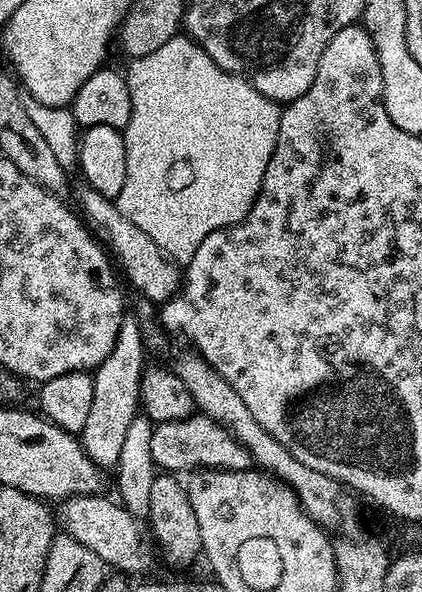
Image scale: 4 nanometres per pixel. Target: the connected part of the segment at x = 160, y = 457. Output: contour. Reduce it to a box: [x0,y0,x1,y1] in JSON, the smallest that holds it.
[148,414,253,474]

